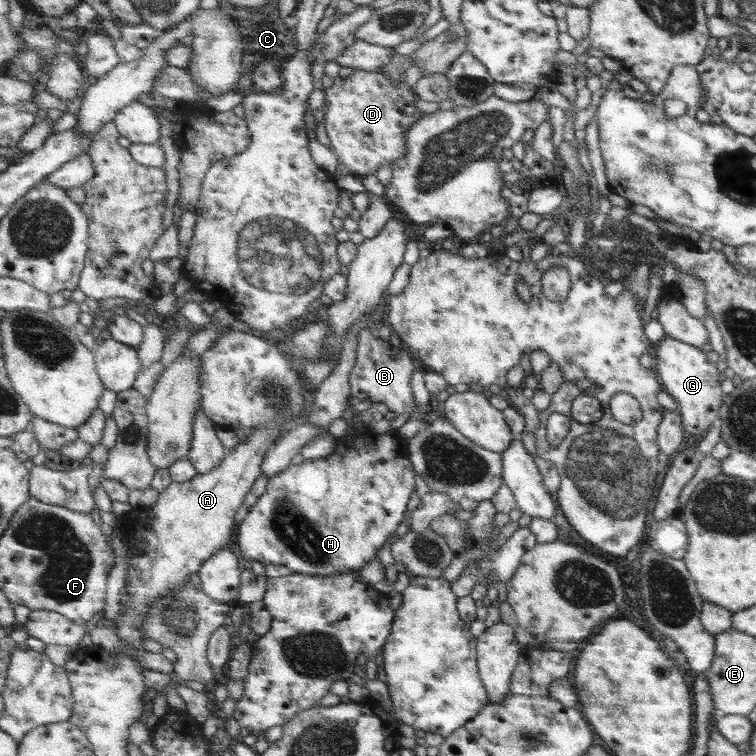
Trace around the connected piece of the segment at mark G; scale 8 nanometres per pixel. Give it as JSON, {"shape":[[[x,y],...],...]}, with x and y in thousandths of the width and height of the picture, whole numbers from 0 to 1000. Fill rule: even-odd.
{"shape":[[[880,443],[878,450],[868,454],[864,489],[874,500],[881,519],[897,533],[896,544],[902,556],[902,567],[915,577],[929,577],[939,563],[950,557],[954,532],[958,520],[950,501],[947,483],[937,479],[933,468],[921,458],[897,452],[888,444]]]}

